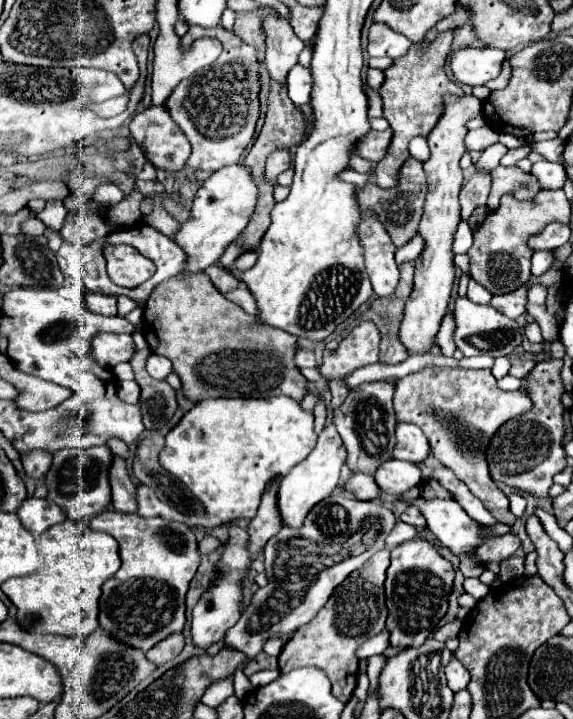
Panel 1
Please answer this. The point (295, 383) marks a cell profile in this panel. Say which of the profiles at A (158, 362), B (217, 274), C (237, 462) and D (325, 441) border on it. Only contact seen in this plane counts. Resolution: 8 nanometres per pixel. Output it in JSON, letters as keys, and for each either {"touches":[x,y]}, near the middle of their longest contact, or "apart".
{"A":{"touches":[165,357]},"B":{"touches":[212,283]},"C":{"touches":[249,396]},"D":"apart"}

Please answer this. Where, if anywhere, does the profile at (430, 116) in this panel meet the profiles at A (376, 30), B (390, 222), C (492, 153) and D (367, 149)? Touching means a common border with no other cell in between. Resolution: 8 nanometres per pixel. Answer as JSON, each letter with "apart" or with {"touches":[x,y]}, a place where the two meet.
{"A":{"touches":[403,55]},"B":{"touches":[395,181]},"C":"apart","D":{"touches":[387,149]}}

